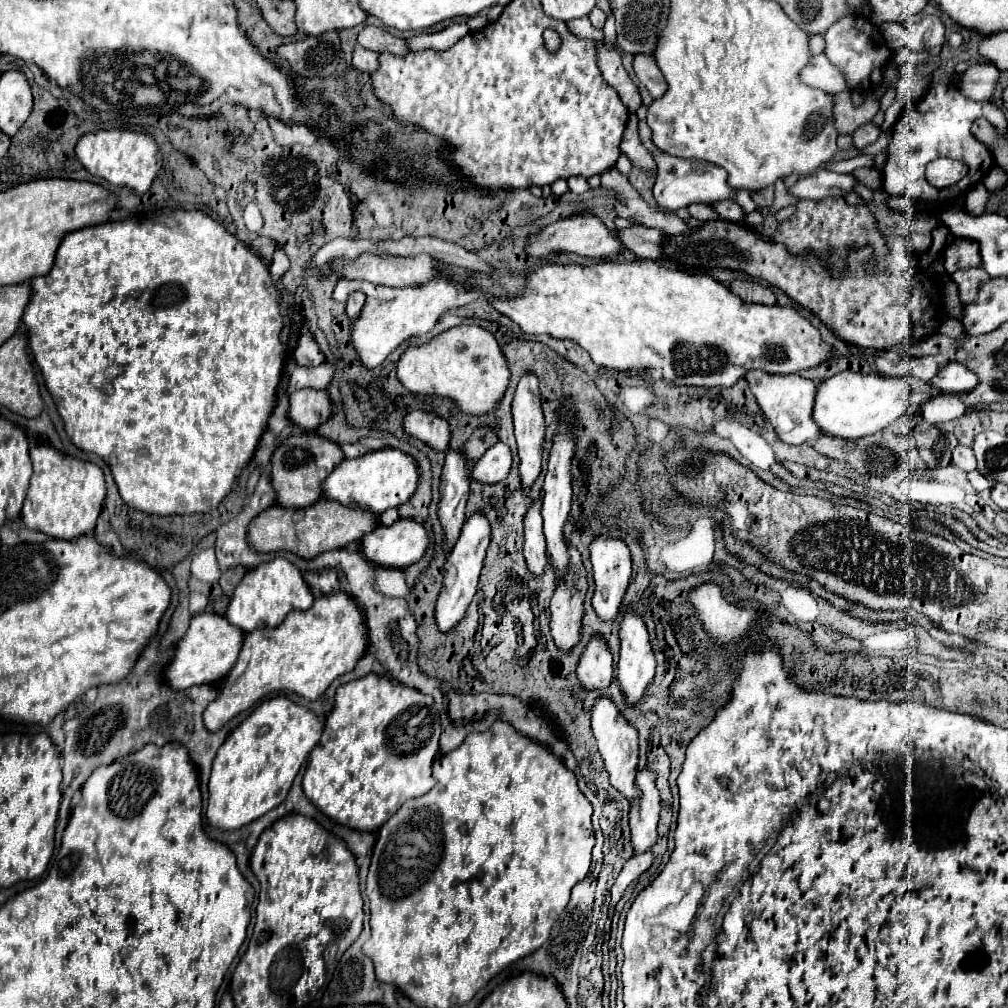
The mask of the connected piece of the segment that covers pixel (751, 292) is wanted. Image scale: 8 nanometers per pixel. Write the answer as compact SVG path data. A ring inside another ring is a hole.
M741 279L733 281L733 283L731 283L731 289L733 289L743 301L747 301L747 303L763 303L763 305L777 303L771 287L761 285L761 283L755 283L755 281L749 281L749 279L745 279L745 281L741 281Z

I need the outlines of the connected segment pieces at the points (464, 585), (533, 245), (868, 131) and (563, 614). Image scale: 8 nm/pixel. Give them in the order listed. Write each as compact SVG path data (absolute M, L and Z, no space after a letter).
M483 513L471 515L463 523L459 541L455 543L453 551L449 553L449 557L445 561L443 589L441 589L437 605L435 605L435 621L437 621L439 631L443 631L443 633L451 631L465 617L465 611L467 611L467 607L469 607L469 603L471 603L471 599L477 591L479 573L481 573L481 567L483 567L483 559L485 559L489 541L491 541L491 527L489 527L489 521L485 519L485 515Z
M585 213L585 215L571 215L571 217L563 217L543 229L539 229L537 233L533 233L529 237L529 243L525 247L525 253L531 257L547 257L551 253L577 253L583 257L617 257L621 249L621 241L617 239L617 235L613 231L609 231L601 219L597 219L593 213Z
M871 121L871 123L867 123L865 127L861 127L861 129L857 129L857 131L853 133L853 145L855 145L857 149L863 149L863 147L867 147L869 143L877 141L879 135L881 135L881 127Z
M571 547L569 577L563 583L557 583L555 595L551 599L551 635L555 645L565 653L579 643L587 589L587 571L581 563L581 555Z

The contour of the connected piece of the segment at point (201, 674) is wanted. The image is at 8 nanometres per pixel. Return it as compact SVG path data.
M217 613L193 615L185 637L175 643L175 653L165 667L167 683L173 689L187 689L191 685L201 685L201 683L211 685L215 681L223 681L237 661L243 637L245 633L239 627L233 627L225 617Z

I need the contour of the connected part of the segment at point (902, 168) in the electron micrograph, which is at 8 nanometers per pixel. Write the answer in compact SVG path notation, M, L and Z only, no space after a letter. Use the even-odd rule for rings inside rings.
M953 83L932 84L925 97L905 109L901 119L893 125L891 141L887 145L887 160L882 170L885 191L889 195L909 193L921 201L931 201L931 185L925 179L925 165L941 155L963 155L963 161L969 167L967 177L985 177L995 159L991 149L977 141L971 133L971 125L979 115L989 115L991 121L1003 121L1003 127L1007 125L1007 117L1001 111L1001 105L969 99L961 95Z

